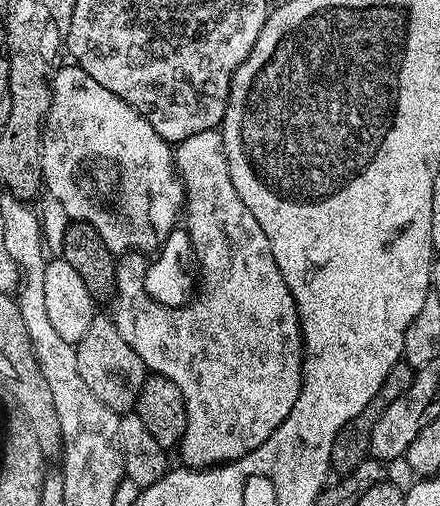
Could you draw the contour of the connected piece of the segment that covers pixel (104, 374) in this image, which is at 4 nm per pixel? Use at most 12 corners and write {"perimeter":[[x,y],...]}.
{"perimeter":[[94,317],[76,364],[96,400],[137,407],[148,371],[113,317]]}

